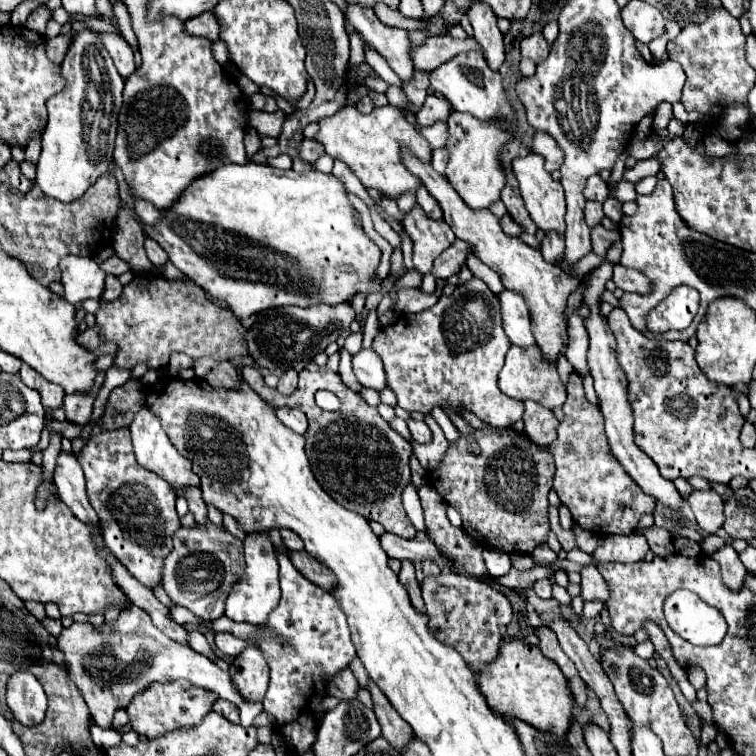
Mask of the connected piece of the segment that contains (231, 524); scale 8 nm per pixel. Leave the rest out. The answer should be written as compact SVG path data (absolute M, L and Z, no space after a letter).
M223 514L223 525L225 529L228 529L232 535L238 537L241 541L243 541L246 537L246 533L239 529L237 521L228 514Z

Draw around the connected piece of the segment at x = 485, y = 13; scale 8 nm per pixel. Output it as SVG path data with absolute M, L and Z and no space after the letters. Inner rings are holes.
M478 1L468 9L468 17L474 27L474 39L482 47L488 67L492 71L498 71L498 67L504 63L504 39L496 25L494 11Z

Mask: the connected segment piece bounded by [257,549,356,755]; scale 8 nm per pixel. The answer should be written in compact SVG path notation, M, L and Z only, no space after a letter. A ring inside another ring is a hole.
M276 549L276 557L280 563L282 599L270 613L268 623L262 625L267 631L257 638L257 646L264 651L270 667L270 685L262 703L264 711L276 717L276 733L284 739L286 751L300 755L312 747L316 739L314 729L326 712L322 706L322 700L327 696L326 679L348 667L356 649L352 649L346 617L332 593L308 581L282 549ZM306 644L313 644L312 654L308 653Z

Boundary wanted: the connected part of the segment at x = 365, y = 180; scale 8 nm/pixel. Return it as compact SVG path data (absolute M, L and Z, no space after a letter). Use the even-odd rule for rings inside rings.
M344 105L334 115L320 119L318 127L320 129L314 139L320 145L324 145L330 157L344 161L364 187L380 189L386 197L394 197L394 199L404 191L412 191L412 189L416 191L420 187L420 179L402 165L400 147L410 145L414 155L424 161L430 159L432 151L426 139L422 139L422 135L404 119L402 109L386 105L386 107L376 107L372 113L364 115L356 107Z

